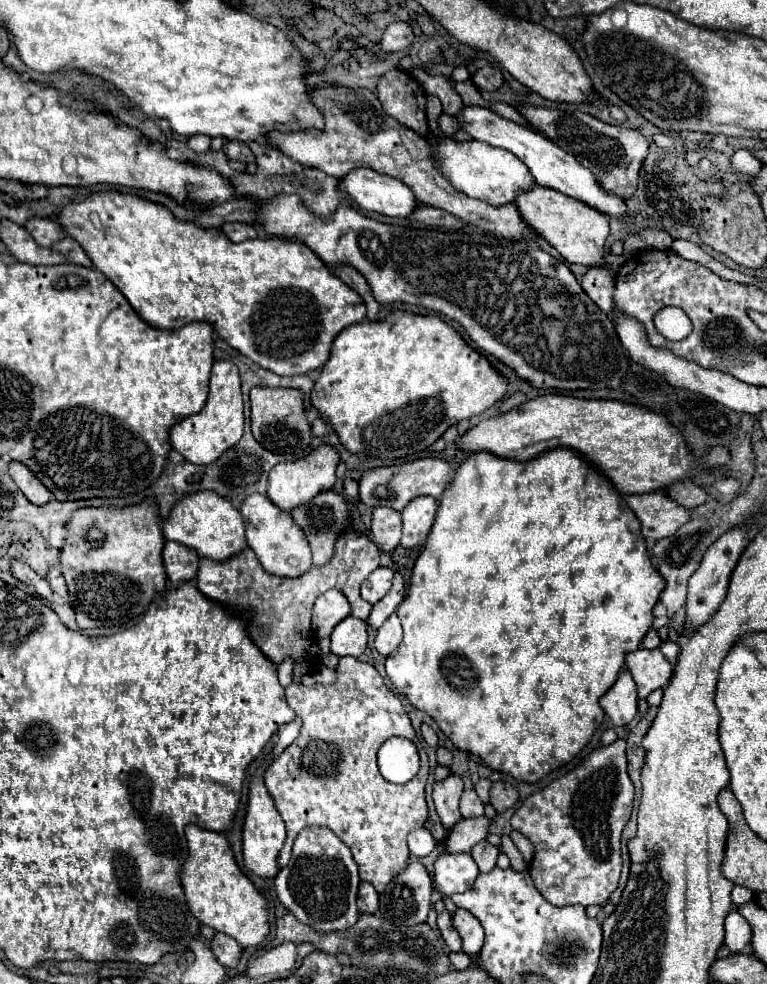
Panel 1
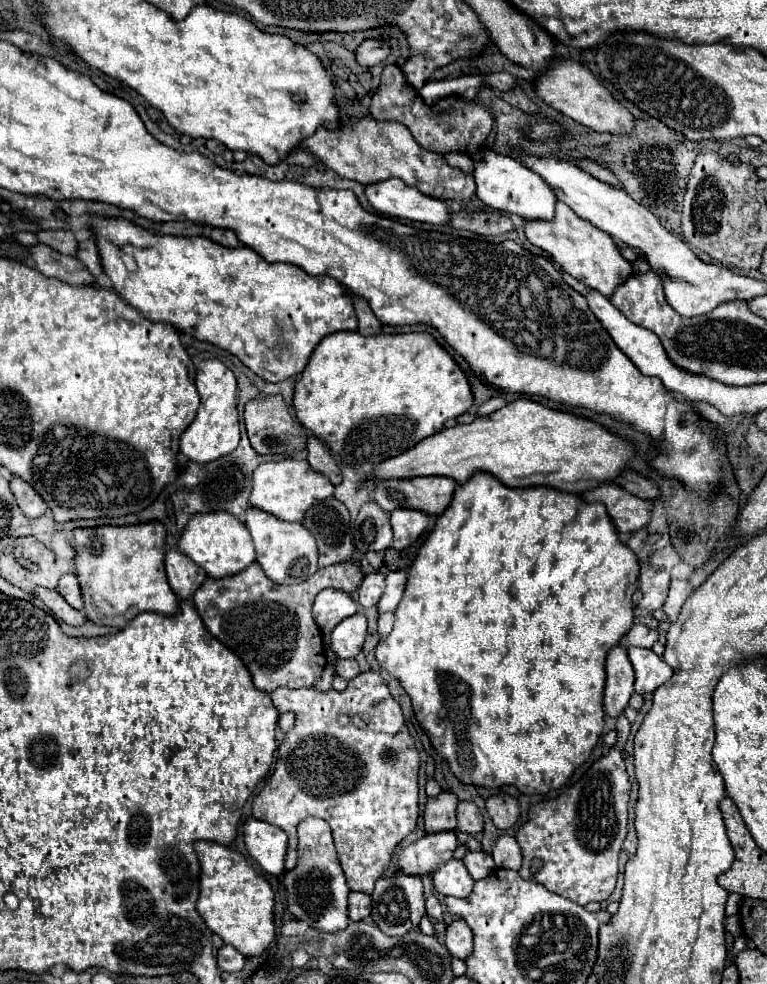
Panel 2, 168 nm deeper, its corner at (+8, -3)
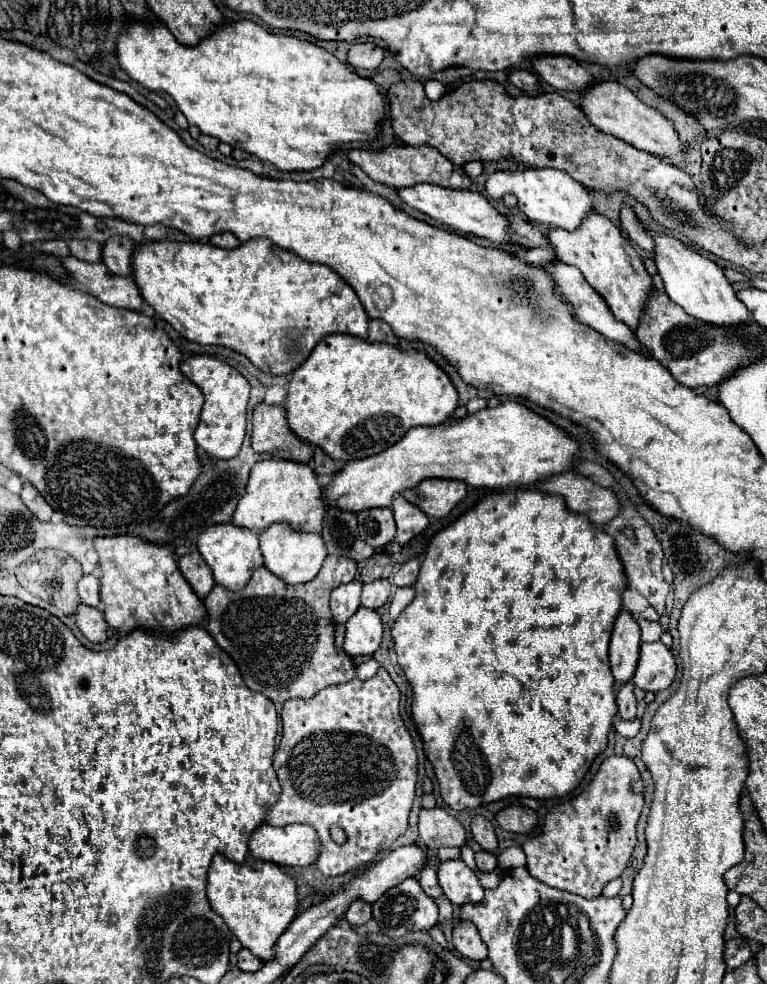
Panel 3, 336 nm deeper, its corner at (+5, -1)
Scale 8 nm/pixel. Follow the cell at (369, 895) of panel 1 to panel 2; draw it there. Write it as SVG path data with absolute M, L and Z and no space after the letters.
M349 892L349 918L353 922L365 920L371 914L371 896L363 892Z

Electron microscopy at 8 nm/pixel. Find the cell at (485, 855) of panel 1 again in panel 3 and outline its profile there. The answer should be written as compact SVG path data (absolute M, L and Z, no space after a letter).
M478 852L476 854L476 866L480 872L492 872L496 868L496 858L490 852Z

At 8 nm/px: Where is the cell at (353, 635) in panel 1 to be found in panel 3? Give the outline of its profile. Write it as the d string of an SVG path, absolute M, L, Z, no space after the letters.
M358 608L356 614L346 622L344 652L350 656L372 656L382 642L382 620L376 610Z

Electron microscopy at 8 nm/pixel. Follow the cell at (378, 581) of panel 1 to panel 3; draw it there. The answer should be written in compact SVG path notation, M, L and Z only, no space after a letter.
M388 578L374 580L374 582L366 584L364 590L362 590L362 606L372 608L372 610L382 608L390 600L392 590L394 590L394 586L392 586L392 582Z

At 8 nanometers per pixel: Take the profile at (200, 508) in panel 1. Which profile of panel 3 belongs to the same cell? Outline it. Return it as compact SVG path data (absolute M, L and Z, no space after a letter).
M234 524L210 526L210 530L200 534L198 550L202 552L206 564L210 566L210 570L216 578L216 584L224 586L232 592L242 590L248 584L248 580L252 578L252 572L264 564L260 544L258 544L258 534L254 534L252 530L234 526Z

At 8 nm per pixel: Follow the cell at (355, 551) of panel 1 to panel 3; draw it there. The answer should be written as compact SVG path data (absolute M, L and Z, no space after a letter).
M328 556L314 580L290 586L262 566L240 592L214 586L204 598L208 610L206 630L218 646L234 658L250 690L260 692L278 704L292 698L310 700L318 690L330 684L342 684L356 678L358 666L334 644L336 622L330 614L332 590L352 582L356 572L358 564L354 560Z

